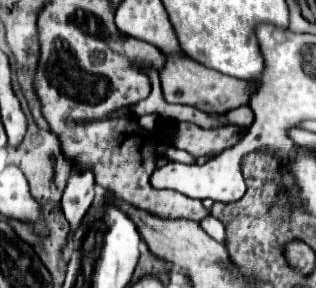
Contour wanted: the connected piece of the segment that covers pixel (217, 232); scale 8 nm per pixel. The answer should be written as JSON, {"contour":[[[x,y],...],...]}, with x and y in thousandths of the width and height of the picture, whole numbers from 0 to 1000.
{"contour":[[[671,747],[646,753],[646,767],[633,767],[633,788],[639,788],[671,830],[709,837],[709,781],[703,781],[684,753],[671,753]]]}

